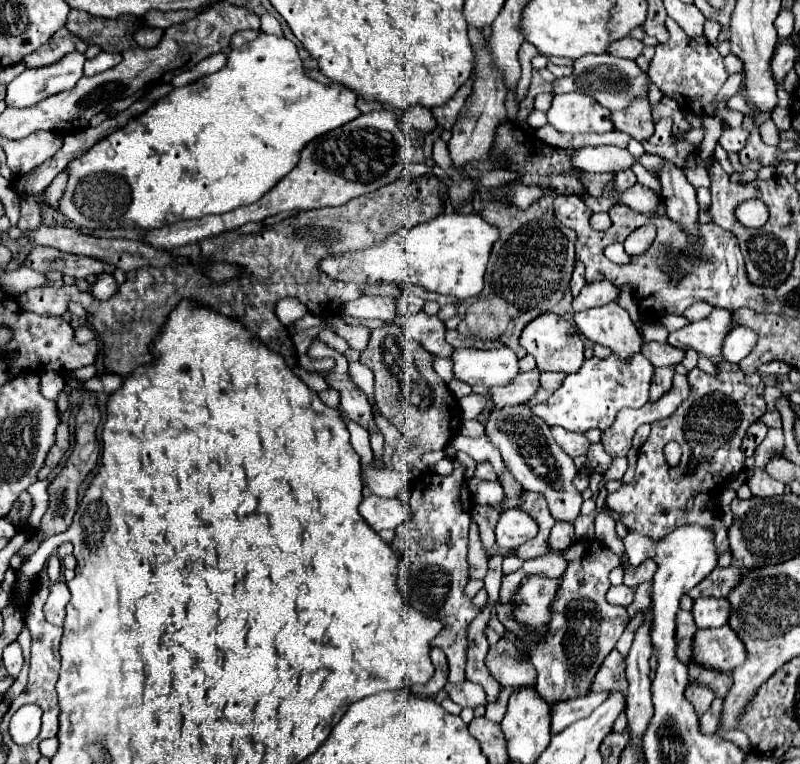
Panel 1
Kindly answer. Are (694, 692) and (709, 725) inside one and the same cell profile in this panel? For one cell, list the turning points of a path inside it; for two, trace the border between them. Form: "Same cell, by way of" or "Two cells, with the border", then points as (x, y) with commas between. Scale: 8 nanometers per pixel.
Two cells, with the border (699, 718), (702, 718), (704, 716), (704, 713), (710, 710), (710, 707), (712, 706), (712, 703), (714, 702), (715, 698)

